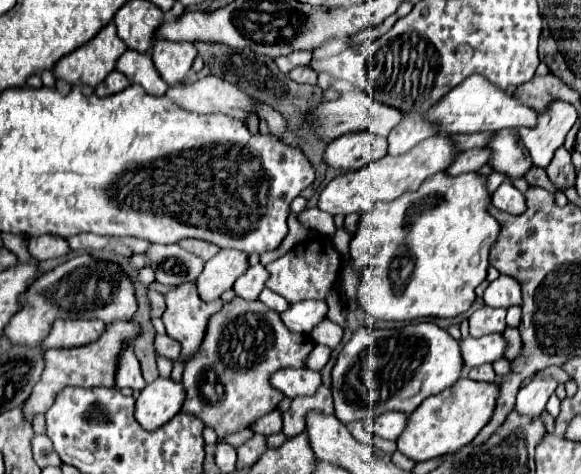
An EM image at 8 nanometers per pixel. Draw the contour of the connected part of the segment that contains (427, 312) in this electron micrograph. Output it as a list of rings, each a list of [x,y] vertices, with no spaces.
[[[438,172],[422,182],[422,186],[416,192],[404,192],[404,196],[392,200],[392,202],[378,202],[368,214],[364,214],[358,222],[358,230],[350,242],[350,256],[354,258],[354,266],[362,270],[362,284],[358,286],[358,300],[366,308],[366,312],[378,320],[418,320],[418,318],[454,318],[470,308],[476,294],[474,288],[486,278],[488,254],[490,248],[496,244],[496,238],[500,236],[500,224],[494,216],[488,214],[488,206],[492,204],[492,196],[488,192],[488,176],[478,172],[468,172],[460,176],[448,176],[448,172]]]

